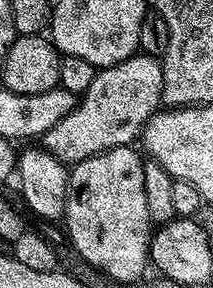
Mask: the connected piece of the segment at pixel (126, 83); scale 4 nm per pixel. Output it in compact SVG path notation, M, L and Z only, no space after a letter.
M137 54L126 58L121 64L115 64L112 68L99 69L94 82L90 82L90 90L86 90L84 95L77 99L74 110L70 110L70 114L66 114L62 122L55 124L43 136L43 147L47 148L50 154L54 154L54 158L61 160L65 166L71 166L99 152L131 145L132 139L135 136L137 139L143 133L148 120L161 107L162 98L163 66L155 56Z

